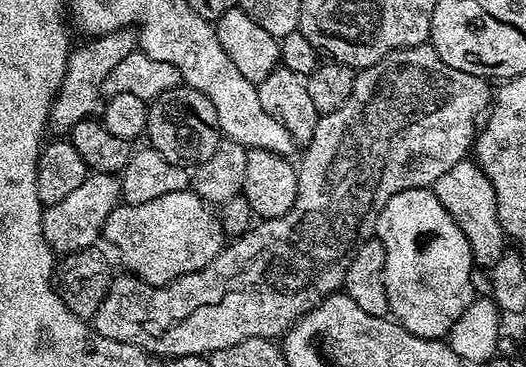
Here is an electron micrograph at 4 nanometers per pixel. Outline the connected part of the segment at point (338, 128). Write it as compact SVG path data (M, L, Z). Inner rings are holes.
M429 43L393 51L379 59L379 63L360 70L354 76L347 103L343 103L339 111L318 116L315 135L311 135L304 146L305 154L297 169L295 203L291 211L287 211L287 215L278 217L275 221L277 251L223 251L207 267L177 277L168 285L148 285L132 275L114 276L99 311L91 319L93 329L99 331L99 335L107 335L107 339L143 339L145 327L153 329L155 323L167 325L175 319L181 321L181 317L191 315L193 309L219 299L227 287L227 279L233 279L237 275L233 273L235 263L239 265L239 259L243 259L243 271L249 265L257 265L257 269L273 273L269 281L271 289L275 289L275 293L271 293L275 297L271 297L269 303L263 305L263 311L251 313L251 329L243 329L243 333L249 337L280 338L289 332L294 321L304 313L309 313L324 297L338 292L344 286L353 250L363 239L374 236L379 211L387 207L387 199L391 199L391 195L399 195L399 191L408 189L430 188L435 179L439 179L439 175L451 171L455 163L470 156L479 132L479 118L491 105L489 85L490 82L484 77L467 75L467 71L455 71L455 67L447 67L447 63L439 59ZM267 259L271 261L271 271L265 267Z

